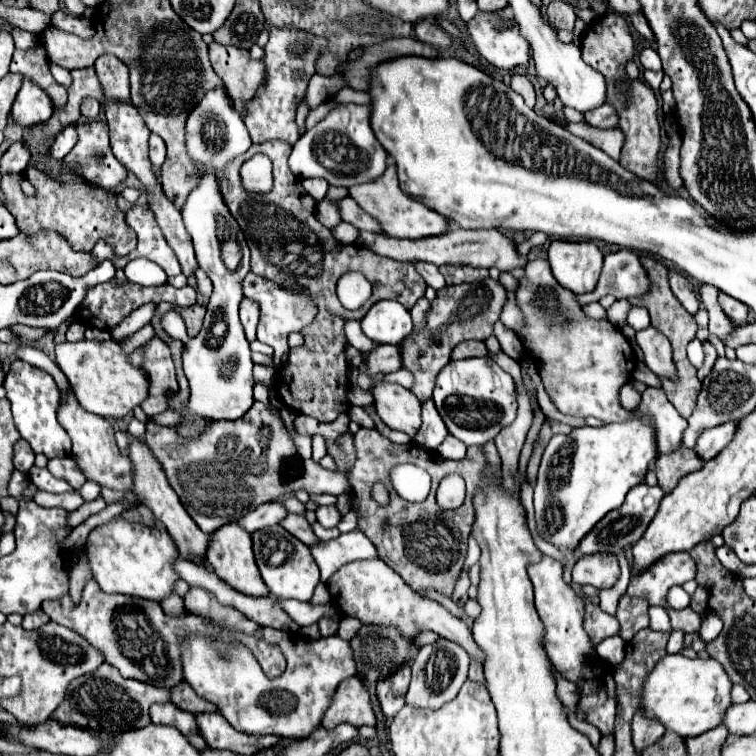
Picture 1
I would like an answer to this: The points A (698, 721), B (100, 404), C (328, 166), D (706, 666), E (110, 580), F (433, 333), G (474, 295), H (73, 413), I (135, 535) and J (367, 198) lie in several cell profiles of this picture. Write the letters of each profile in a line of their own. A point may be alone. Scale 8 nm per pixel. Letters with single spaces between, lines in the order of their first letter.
A D
B
C
E I
F G
H
J

